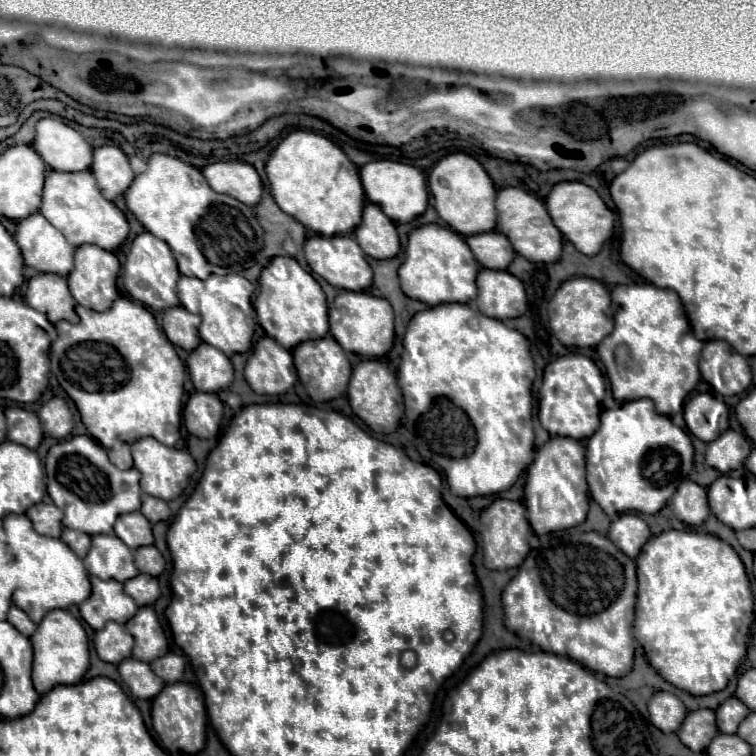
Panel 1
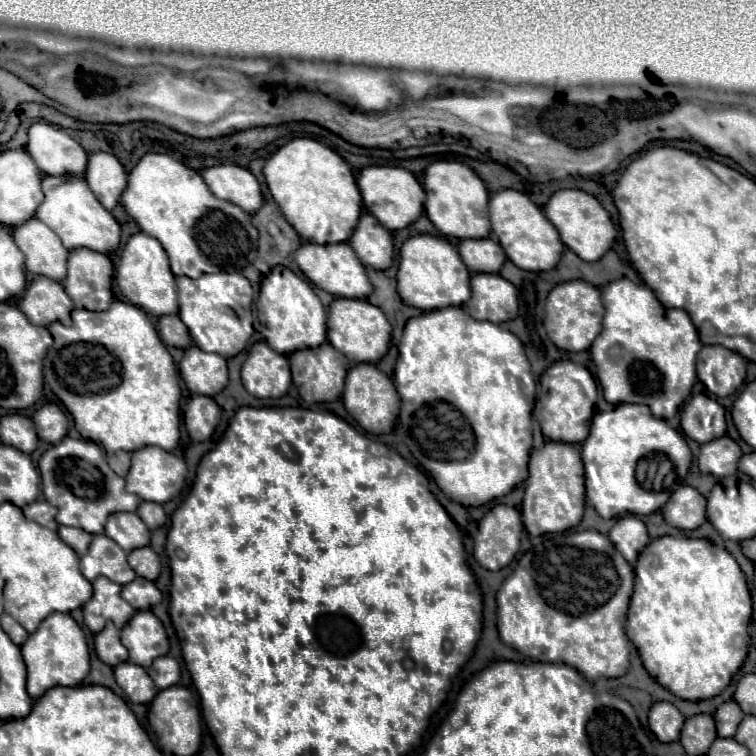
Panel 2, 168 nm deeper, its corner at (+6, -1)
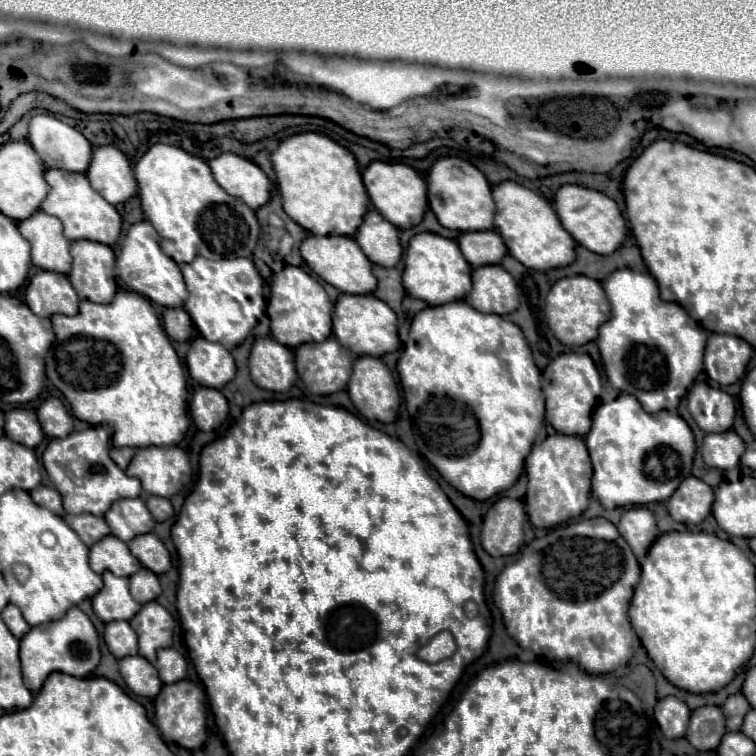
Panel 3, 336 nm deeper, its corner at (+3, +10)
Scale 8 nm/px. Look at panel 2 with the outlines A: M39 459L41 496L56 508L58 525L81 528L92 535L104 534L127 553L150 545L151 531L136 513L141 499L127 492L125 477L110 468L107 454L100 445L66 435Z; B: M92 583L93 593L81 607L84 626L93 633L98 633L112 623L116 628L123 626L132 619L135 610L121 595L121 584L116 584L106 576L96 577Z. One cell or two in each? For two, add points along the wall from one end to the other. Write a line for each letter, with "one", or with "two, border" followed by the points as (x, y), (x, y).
A: two, border (135, 511), (113, 512), (104, 524), (103, 533)
B: one

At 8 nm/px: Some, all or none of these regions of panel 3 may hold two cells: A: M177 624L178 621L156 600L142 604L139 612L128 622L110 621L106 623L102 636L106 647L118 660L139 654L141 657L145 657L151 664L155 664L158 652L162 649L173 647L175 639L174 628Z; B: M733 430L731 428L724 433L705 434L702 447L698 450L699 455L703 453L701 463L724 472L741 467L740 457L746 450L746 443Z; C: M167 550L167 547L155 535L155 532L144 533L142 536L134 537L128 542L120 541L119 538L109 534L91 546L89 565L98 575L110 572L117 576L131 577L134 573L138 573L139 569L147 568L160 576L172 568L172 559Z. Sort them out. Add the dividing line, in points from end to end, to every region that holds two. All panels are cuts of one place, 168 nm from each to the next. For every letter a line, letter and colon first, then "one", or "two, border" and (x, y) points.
A: two, border (128, 621), (137, 635), (138, 653)
B: one
C: two, border (127, 542), (127, 548), (142, 567)

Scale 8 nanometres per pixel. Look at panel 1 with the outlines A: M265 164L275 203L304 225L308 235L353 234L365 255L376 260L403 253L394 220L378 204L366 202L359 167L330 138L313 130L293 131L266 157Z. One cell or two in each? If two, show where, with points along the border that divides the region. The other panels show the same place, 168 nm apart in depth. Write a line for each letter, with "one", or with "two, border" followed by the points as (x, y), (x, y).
A: two, border (366, 202), (362, 207), (361, 218), (355, 226), (353, 233)

